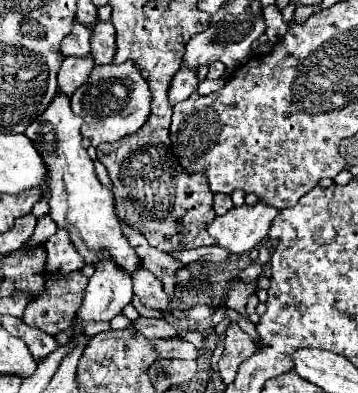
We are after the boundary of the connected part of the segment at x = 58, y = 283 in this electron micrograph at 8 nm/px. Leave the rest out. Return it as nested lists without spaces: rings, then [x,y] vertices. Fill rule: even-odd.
[[[43,268],[45,290],[39,298],[29,300],[23,322],[27,326],[39,328],[51,336],[71,326],[71,318],[75,318],[75,310],[83,302],[83,294],[87,288],[87,276],[81,272],[71,272],[67,278],[49,278],[49,268]]]

